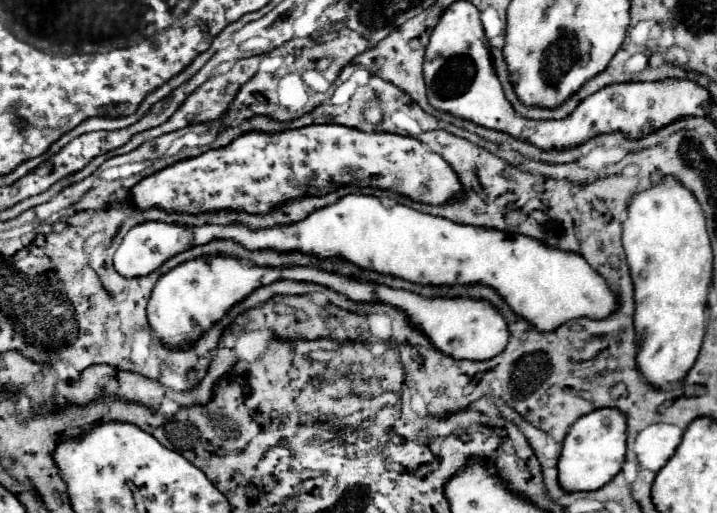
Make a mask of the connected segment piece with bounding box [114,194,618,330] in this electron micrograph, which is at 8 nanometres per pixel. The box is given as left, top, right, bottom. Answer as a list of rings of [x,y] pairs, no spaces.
[[[348,194],[344,198],[340,198],[336,204],[330,204],[330,206],[324,206],[320,210],[314,210],[312,214],[308,214],[304,220],[300,222],[290,222],[290,224],[278,224],[278,226],[272,226],[272,228],[260,228],[260,230],[252,230],[250,226],[246,224],[226,224],[226,226],[218,226],[218,224],[204,224],[204,226],[182,226],[182,224],[168,224],[168,222],[142,222],[134,228],[128,230],[128,234],[124,236],[120,248],[116,250],[114,254],[114,268],[118,274],[126,276],[126,278],[136,278],[136,276],[146,276],[150,274],[152,270],[156,270],[158,266],[162,266],[168,258],[172,258],[174,254],[190,248],[190,246],[198,246],[198,244],[206,244],[214,238],[230,238],[230,240],[236,240],[240,242],[242,246],[246,246],[248,250],[262,250],[262,248],[272,248],[272,250],[278,250],[278,252],[290,252],[290,250],[298,250],[298,252],[308,252],[308,254],[316,254],[320,258],[332,258],[332,256],[342,256],[350,262],[356,262],[358,266],[362,268],[370,268],[370,270],[376,270],[376,272],[382,272],[382,274],[392,274],[392,276],[398,276],[398,278],[404,278],[404,280],[410,280],[410,282],[418,282],[418,284],[486,284],[486,286],[492,286],[508,304],[510,308],[526,318],[530,324],[534,324],[534,328],[538,330],[554,330],[558,328],[560,324],[572,320],[572,318],[608,318],[610,314],[614,314],[618,310],[618,298],[616,294],[610,290],[610,286],[606,284],[606,280],[592,270],[592,266],[586,262],[586,258],[582,258],[580,254],[576,252],[568,252],[568,250],[560,250],[556,246],[548,246],[536,238],[530,238],[530,236],[524,236],[524,234],[518,234],[518,236],[510,236],[502,230],[490,230],[490,228],[484,228],[484,226],[466,226],[466,224],[456,224],[456,222],[450,222],[448,218],[438,218],[438,216],[432,216],[432,214],[424,214],[424,212],[418,212],[410,206],[404,206],[404,204],[392,204],[392,206],[384,206],[380,198],[376,196],[366,196],[366,194]]]

